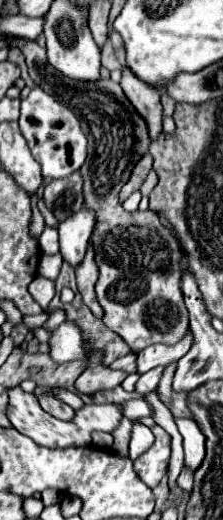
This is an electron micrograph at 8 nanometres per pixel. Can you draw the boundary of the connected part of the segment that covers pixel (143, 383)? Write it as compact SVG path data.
M155 367L155 369L147 371L147 373L143 373L143 375L139 377L137 385L135 385L135 391L137 391L139 395L145 395L145 393L153 391L153 389L157 387L157 383L159 383L161 373L163 373L163 367Z

